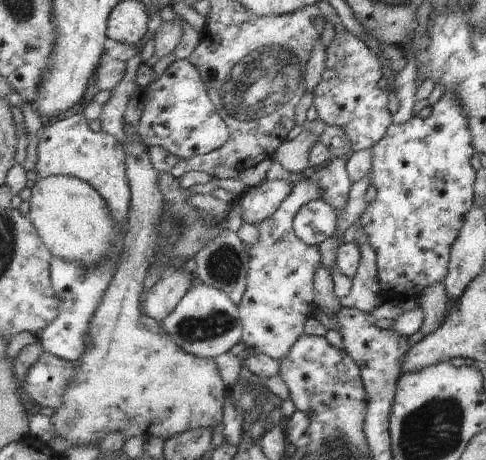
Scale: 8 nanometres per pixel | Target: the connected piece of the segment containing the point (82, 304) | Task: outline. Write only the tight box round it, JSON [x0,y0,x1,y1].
[40,255,119,362]

